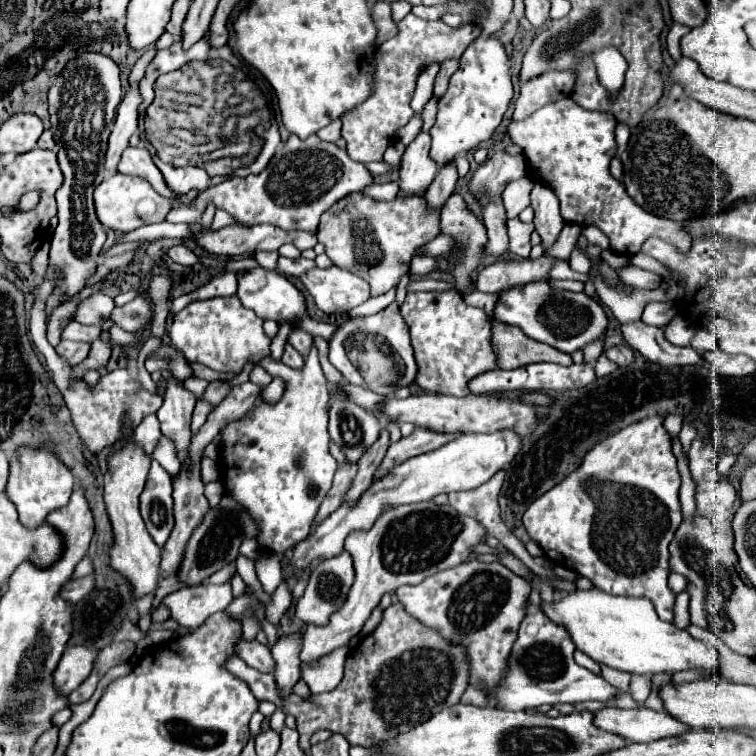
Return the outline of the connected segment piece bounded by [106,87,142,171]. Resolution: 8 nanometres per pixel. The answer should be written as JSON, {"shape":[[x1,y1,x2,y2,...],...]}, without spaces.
{"shape":[[132,87,132,89,128,89,126,97,122,99,122,103,116,109,114,127,112,127,112,133,108,139,108,151,106,151,106,167,110,171,116,171,122,151,128,147,130,135,134,135,138,129,138,111,136,109,140,103,142,103,142,97,138,93,138,87]]}

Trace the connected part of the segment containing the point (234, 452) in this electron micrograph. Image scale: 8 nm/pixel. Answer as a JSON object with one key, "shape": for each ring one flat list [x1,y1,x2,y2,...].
{"shape":[[312,347,310,355,304,361,302,369,286,367,281,361,274,361,270,355,264,357,259,364,271,376,280,376,284,379,286,391,276,405,260,403,256,409,246,413,236,423,230,423,222,429,222,459,220,467,224,485,232,489,234,499,248,509,248,513,258,521,260,535,258,543,276,553,284,553,290,545,306,539,310,533,310,525,314,521,314,513,324,497,324,493,332,485,332,477,336,473,336,461,328,453,328,383,318,363,318,349]]}

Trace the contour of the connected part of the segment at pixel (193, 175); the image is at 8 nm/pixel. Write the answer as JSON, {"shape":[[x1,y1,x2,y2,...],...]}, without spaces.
{"shape":[[156,153,150,154,154,163,156,163,156,167,162,171,166,185,168,185,174,193,178,193,180,197,188,195,192,189,204,191,204,189,208,189,210,185,216,185,216,183,222,181,222,177,216,177,216,179,206,177,206,173,204,173,202,167,180,167,180,169,178,169,178,167,168,165,168,163,162,163,162,161,156,157]]}

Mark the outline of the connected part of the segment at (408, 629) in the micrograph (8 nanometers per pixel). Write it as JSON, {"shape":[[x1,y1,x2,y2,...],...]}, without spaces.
{"shape":[[400,603,384,609,384,617,382,617,380,625,368,637,364,637,356,649,350,651,350,655,346,659,344,679,338,685,338,689,334,689,334,693,312,695,312,701,306,701,306,699,298,697,296,693,290,693,288,699,282,699,274,675,266,675,266,673,258,673,254,669,250,669,240,657,232,657,226,663,226,667,236,677,240,677,242,681,248,683,248,687,252,689,252,693,256,695,258,701,270,701,278,709,282,709,286,715,290,713,296,717,298,733,300,733,300,747,306,753,310,751,312,733,316,733,320,729,340,733,342,737,346,737,346,741,350,745,360,745,366,749,376,747,380,743,392,743,396,735,406,733,406,731,414,729,416,725,422,725,424,721,428,721,434,713,438,713,450,705,456,705,460,701,464,689,468,687,468,661,466,661,466,653,462,651,462,647,442,641,442,637,438,637,438,633,434,633,432,629,426,629,420,621,414,621,414,617,410,617,402,609]]}

